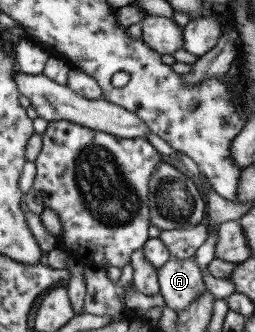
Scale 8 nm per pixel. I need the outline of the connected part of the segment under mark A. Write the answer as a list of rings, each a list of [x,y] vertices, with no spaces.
[[[171,257],[156,269],[159,295],[177,314],[205,292],[201,271],[193,258]]]

